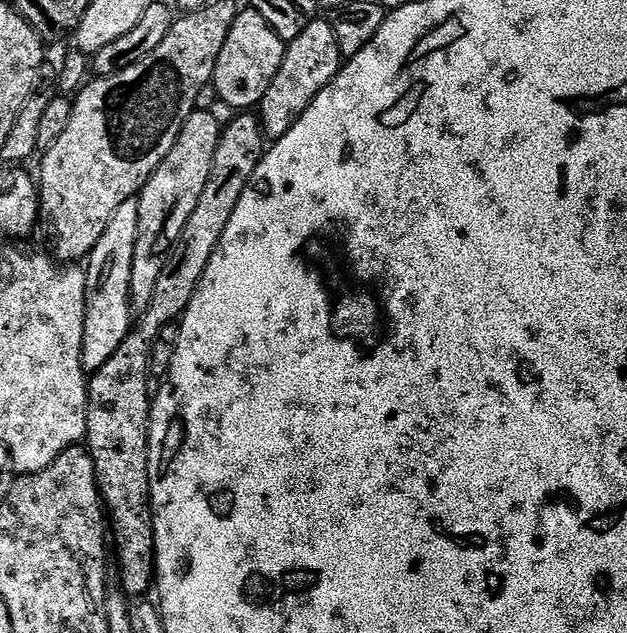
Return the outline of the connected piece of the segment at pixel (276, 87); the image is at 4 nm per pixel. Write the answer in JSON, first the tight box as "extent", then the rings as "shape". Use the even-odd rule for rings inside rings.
{"extent":[261,16,345,140],"shape":[[[323,16],[316,17],[291,42],[286,43],[283,51],[283,63],[261,103],[261,121],[263,133],[274,140],[285,136],[290,128],[307,109],[309,104],[330,84],[345,65],[345,55],[337,44],[334,25],[326,22]]]}

